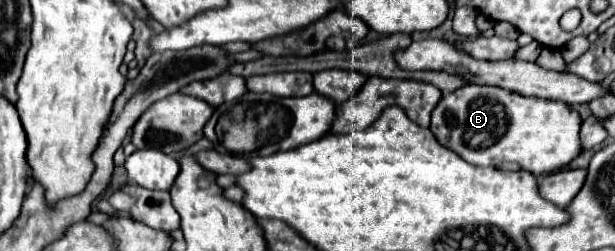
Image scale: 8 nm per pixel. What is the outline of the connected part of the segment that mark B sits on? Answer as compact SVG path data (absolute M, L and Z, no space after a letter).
M462 85L440 99L430 129L442 145L472 165L498 167L500 163L512 161L534 175L550 173L540 181L540 193L554 205L568 207L586 181L586 169L558 169L580 155L580 125L582 119L578 111L562 101L524 97L488 85Z

